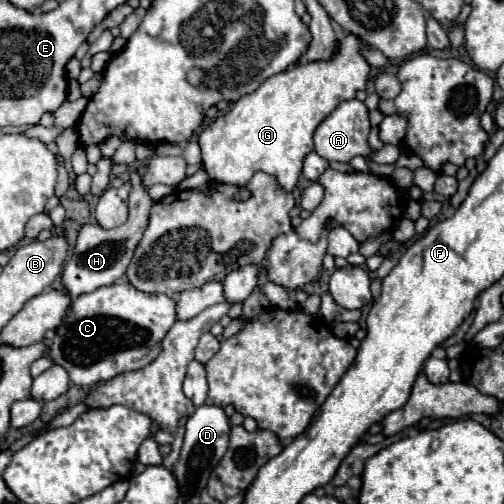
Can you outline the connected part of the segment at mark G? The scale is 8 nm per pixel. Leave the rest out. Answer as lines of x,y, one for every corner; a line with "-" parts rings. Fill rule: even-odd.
344,34
344,38
338,42
338,54
330,62
304,62
294,64
286,72
280,72
272,78
268,78
258,90
242,96
238,102
234,102
232,110
218,116
208,128
200,134
200,148
202,148
202,160
204,170
208,172
210,180
230,184
230,186
246,186
248,180
256,172
266,172
276,178
276,182
286,190
292,192
300,174
302,174
302,162
308,152
314,150
312,134
318,128
318,124
344,100
352,100
358,90
366,88
370,66
360,54
362,42
352,36

